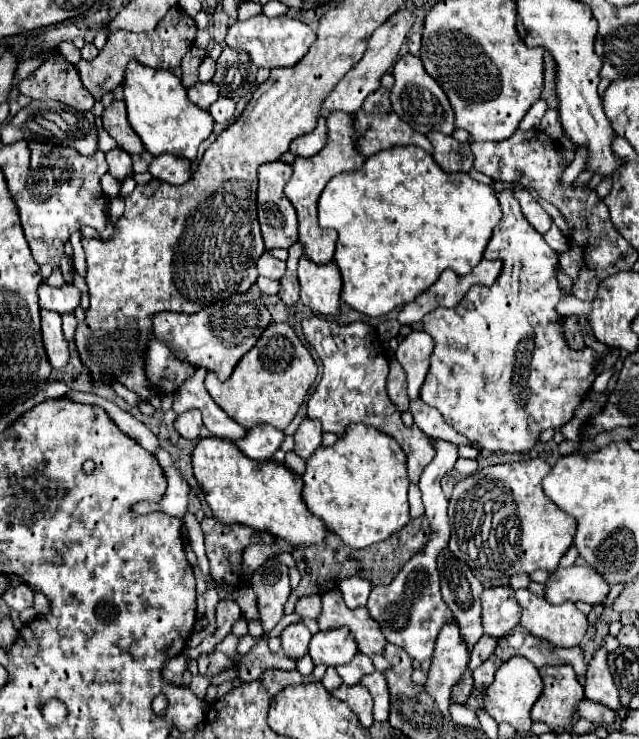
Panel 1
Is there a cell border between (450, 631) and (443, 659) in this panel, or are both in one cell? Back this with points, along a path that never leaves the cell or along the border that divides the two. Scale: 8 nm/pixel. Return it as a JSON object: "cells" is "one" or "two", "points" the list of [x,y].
{"cells":"one","points":[[439,653]]}

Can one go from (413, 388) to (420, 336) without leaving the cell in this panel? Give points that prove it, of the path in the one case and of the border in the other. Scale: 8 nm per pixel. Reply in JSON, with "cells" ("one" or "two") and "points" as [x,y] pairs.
{"cells":"one","points":[[414,381]]}

